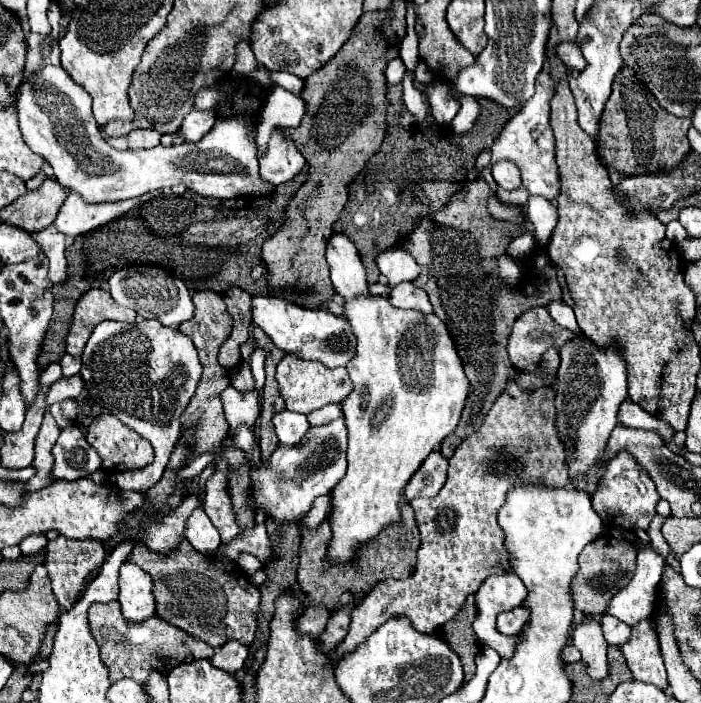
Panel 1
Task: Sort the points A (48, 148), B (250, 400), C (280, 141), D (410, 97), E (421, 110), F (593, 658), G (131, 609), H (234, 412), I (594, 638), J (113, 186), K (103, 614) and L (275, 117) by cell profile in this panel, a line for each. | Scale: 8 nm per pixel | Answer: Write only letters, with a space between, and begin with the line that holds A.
A J
B H
C
D E
F I
G
K
L

